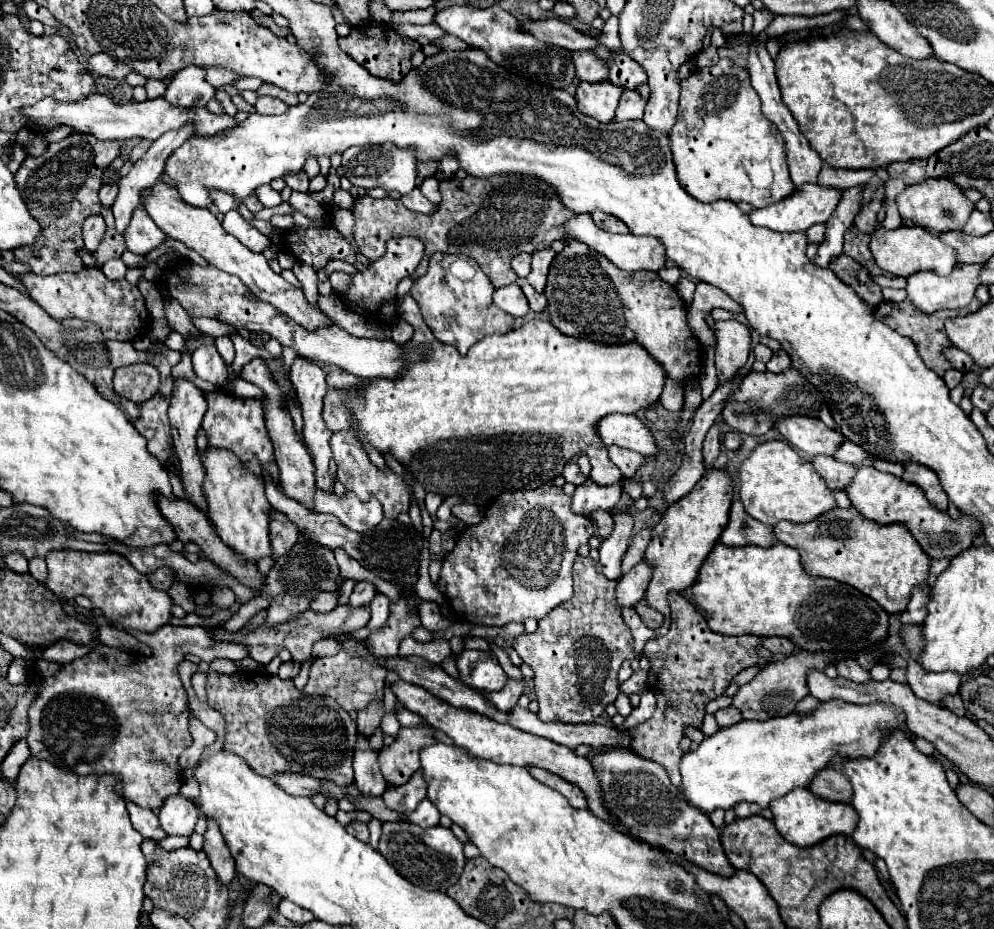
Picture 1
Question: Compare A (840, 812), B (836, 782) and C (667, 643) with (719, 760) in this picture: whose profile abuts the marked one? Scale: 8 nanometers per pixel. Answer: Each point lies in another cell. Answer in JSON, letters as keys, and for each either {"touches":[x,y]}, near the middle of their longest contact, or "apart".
{"A":{"touches":[785,794]},"B":{"touches":[817,774]},"C":{"touches":[680,771]}}

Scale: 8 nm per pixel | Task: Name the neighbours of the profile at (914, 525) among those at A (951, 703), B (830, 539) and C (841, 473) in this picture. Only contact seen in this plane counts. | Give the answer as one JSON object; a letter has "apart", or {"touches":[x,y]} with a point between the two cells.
{"A":"apart","B":{"touches":[894,523]},"C":{"touches":[852,479]}}

